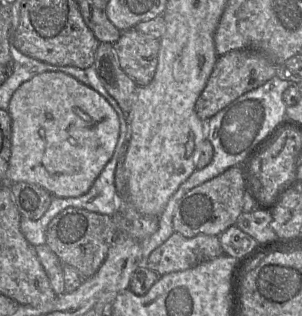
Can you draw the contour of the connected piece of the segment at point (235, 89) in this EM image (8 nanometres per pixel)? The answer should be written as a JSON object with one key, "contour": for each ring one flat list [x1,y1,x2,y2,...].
{"contour":[[251,49,234,50,217,58,207,84,195,103,201,120,208,120,241,95,256,89,276,75,277,66,267,56]]}

